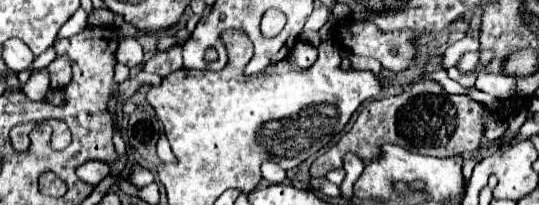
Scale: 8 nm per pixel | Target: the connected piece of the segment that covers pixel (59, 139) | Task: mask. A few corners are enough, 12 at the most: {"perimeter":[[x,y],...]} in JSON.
{"perimeter":[[48,121],[54,129],[52,149],[60,151],[70,143],[70,131],[64,121]]}

